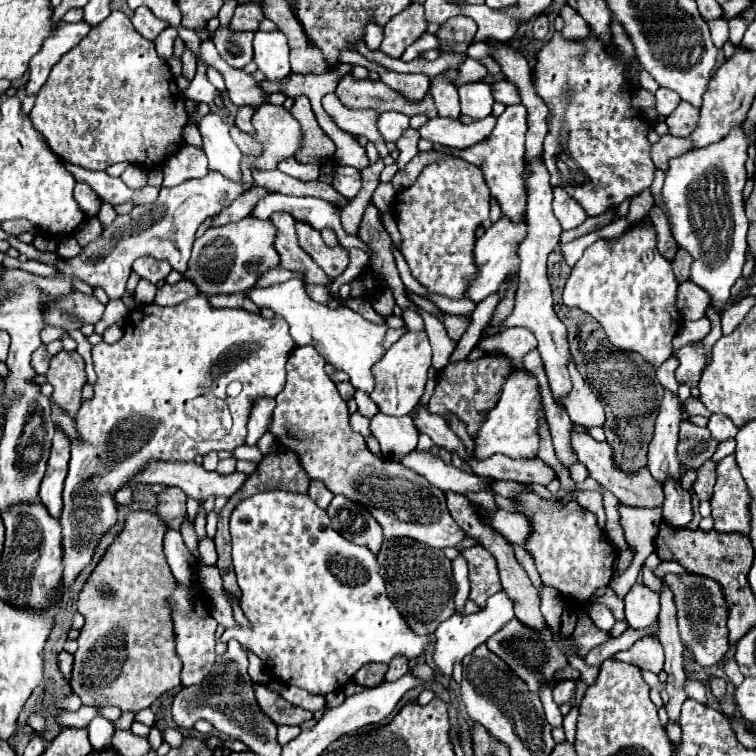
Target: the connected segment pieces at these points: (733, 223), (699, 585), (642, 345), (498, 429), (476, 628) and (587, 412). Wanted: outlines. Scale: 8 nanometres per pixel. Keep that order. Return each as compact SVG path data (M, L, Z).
M745 121L735 125L723 141L703 149L691 149L669 161L661 199L669 211L671 233L679 247L695 259L689 279L711 293L711 303L721 311L729 299L733 283L741 277L747 249L747 217L743 209L743 185L747 149L753 139L745 133Z
M667 573L663 581L671 587L675 595L675 605L677 605L677 619L679 619L679 633L685 649L691 649L693 659L703 665L717 665L721 663L723 655L729 651L729 641L727 641L727 601L723 595L721 585L715 579L703 577L703 575L691 575L691 573Z
M631 225L619 241L611 239L597 239L591 247L585 249L583 257L575 263L571 277L567 279L563 291L563 303L567 307L577 307L589 315L593 315L601 327L605 329L609 341L619 351L637 351L643 355L653 367L659 367L667 357L671 357L671 339L679 333L683 325L683 317L679 317L677 309L677 289L679 283L673 275L671 261L667 261L657 249L657 233L653 225Z
M513 369L505 377L495 407L483 415L479 433L475 435L475 459L483 461L495 453L507 455L511 459L535 459L541 447L541 419L545 419L545 407L541 399L541 385L535 373L527 369Z
M499 591L495 595L491 595L487 599L487 605L483 609L479 609L477 613L469 613L469 615L453 615L451 619L443 621L437 631L435 631L435 651L433 651L433 659L437 663L437 669L443 675L451 675L453 671L453 663L461 661L465 655L469 655L477 645L485 643L493 633L497 633L507 621L511 621L515 617L515 603L511 601L511 597L507 597L507 593Z
M569 363L569 373L573 381L573 391L563 401L569 417L573 423L585 425L585 427L603 427L605 423L605 409L599 403L599 399L593 395L593 391L587 387L579 371L575 369L575 363Z

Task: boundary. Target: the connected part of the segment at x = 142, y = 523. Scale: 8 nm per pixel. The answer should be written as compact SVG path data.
M133 511L129 513L123 531L117 535L115 543L107 549L101 563L95 567L87 579L83 591L79 593L77 611L85 615L85 625L81 629L81 643L71 671L71 689L83 705L109 707L115 705L123 711L141 711L149 707L163 693L173 691L181 685L179 673L181 663L175 653L175 631L171 625L171 613L167 613L167 597L175 589L175 577L167 565L163 553L163 537L167 533L167 523L153 511Z

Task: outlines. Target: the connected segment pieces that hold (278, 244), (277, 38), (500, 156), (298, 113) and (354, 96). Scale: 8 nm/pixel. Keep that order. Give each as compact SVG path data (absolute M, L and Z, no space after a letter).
M273 213L271 221L279 229L277 239L275 239L275 249L281 257L281 267L301 273L307 285L329 287L333 279L327 279L327 273L323 273L311 261L311 257L299 247L297 233L295 233L295 219L289 213Z
M257 31L253 41L253 61L269 81L279 81L291 73L287 37L279 31Z
M509 105L497 117L497 125L487 141L477 143L465 151L456 151L452 148L442 151L448 155L463 157L465 161L481 167L485 181L491 189L491 195L497 197L497 201L501 203L501 211L513 221L517 221L525 209L525 201L523 201L525 189L523 189L523 179L521 179L523 155L525 155L525 133L527 133L527 109L523 109L523 105Z
M297 97L291 111L303 127L303 149L299 149L295 159L299 163L329 163L333 159L335 145L315 121L309 97Z
M347 73L339 83L335 95L341 99L345 107L353 109L373 109L373 111L399 111L409 117L413 115L425 115L429 119L439 117L435 113L435 103L431 101L431 91L427 91L427 97L423 101L407 101L401 93L395 93L389 85L383 81L373 79L355 79L351 73Z

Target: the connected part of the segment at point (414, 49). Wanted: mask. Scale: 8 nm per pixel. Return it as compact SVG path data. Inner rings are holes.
M424 33L415 43L410 45L402 54L403 61L411 61L415 59L418 54L428 50L437 48L440 45L440 40L433 34Z

